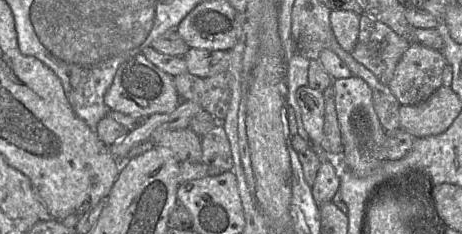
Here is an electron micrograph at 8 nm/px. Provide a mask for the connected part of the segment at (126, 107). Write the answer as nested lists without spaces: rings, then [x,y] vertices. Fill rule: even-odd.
[[[140,53],[119,66],[104,96],[104,103],[109,110],[130,116],[148,117],[152,114],[174,111],[178,106],[178,93],[173,76],[158,68]]]

